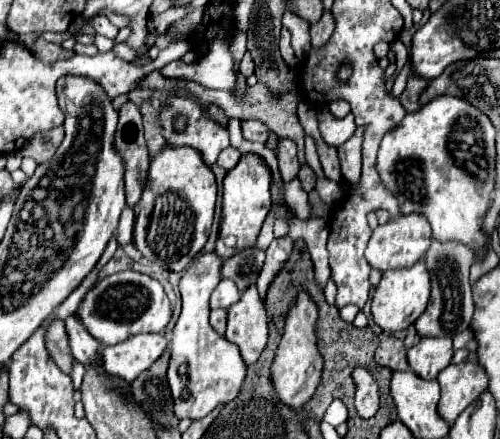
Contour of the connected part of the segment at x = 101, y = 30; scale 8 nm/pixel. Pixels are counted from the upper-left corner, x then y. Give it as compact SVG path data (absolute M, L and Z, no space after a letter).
M102 16L102 18L92 18L90 24L92 24L92 28L96 30L96 34L102 34L102 36L106 36L106 38L114 38L116 32L118 32L118 30L110 24L110 20L108 20L106 16Z

